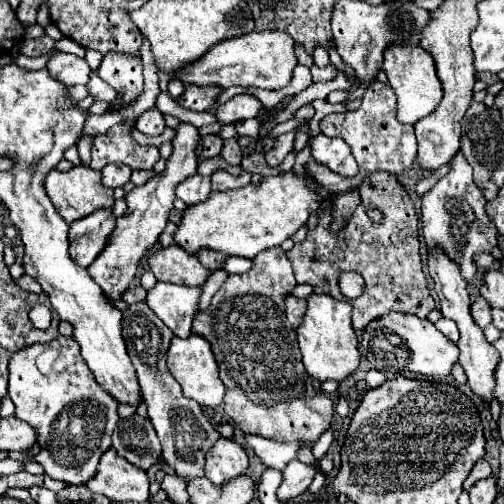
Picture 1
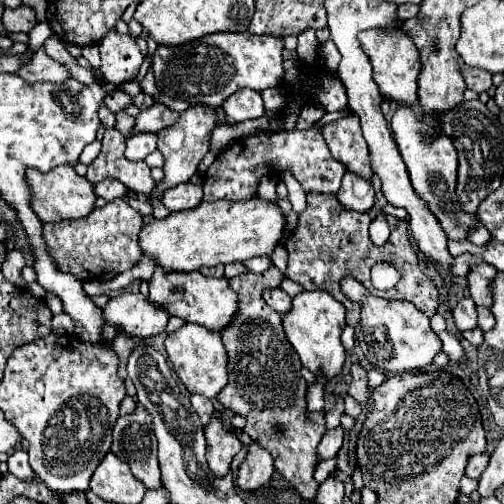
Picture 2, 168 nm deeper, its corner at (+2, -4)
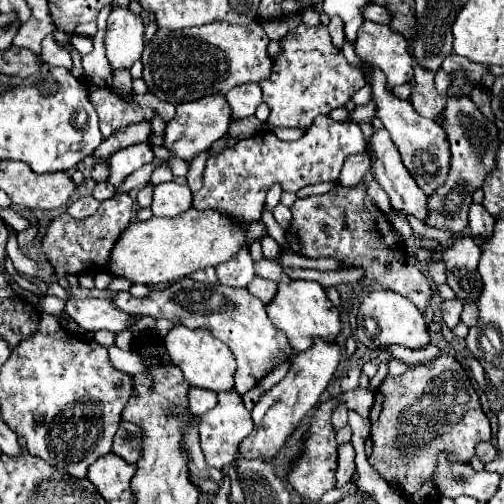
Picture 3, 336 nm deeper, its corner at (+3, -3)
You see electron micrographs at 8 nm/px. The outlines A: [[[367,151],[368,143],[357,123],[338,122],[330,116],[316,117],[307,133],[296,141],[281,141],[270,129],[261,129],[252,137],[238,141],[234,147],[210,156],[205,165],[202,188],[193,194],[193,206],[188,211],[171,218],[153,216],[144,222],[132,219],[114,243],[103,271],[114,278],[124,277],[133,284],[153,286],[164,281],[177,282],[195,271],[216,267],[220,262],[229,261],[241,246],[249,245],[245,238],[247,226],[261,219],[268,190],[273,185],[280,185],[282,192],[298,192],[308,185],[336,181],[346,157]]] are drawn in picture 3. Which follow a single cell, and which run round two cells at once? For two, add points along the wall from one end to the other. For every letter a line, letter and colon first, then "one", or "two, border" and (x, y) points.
A: two, border (192, 206), (199, 210), (211, 209), (224, 215), (238, 226), (246, 227)

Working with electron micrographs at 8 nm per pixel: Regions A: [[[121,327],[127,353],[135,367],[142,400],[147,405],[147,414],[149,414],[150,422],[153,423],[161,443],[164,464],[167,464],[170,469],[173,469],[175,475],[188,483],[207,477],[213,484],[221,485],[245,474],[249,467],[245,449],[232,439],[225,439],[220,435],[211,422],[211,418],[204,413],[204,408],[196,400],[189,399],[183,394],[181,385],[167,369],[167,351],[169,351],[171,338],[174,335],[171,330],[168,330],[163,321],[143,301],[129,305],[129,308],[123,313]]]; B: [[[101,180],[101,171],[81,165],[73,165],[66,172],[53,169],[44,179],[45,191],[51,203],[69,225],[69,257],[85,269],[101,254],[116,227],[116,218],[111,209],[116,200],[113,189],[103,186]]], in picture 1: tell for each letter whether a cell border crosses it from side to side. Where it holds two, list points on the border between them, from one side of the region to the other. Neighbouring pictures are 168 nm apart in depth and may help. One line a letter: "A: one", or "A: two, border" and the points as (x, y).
A: two, border (221, 438), (204, 454), (203, 473), (206, 476)
B: two, border (110, 208), (104, 207), (95, 210), (84, 217), (76, 219), (69, 225)

